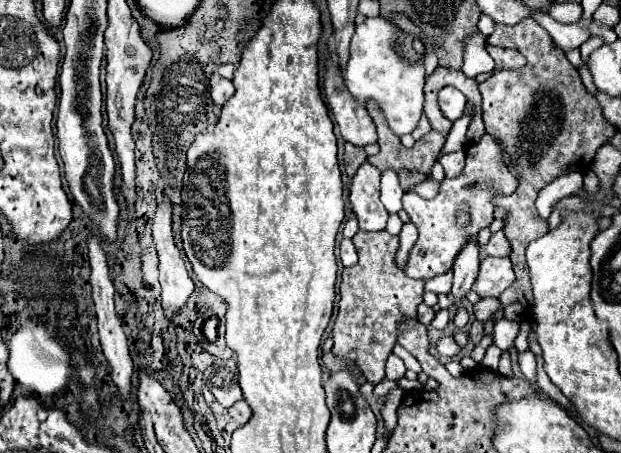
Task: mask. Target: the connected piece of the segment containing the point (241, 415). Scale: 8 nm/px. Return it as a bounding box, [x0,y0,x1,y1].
[228,401,250,425]

